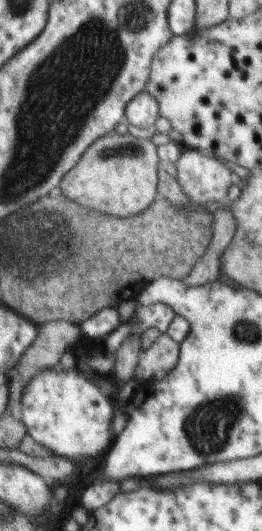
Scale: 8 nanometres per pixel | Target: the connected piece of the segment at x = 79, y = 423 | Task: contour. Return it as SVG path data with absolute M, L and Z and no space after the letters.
M60 365L57 369L43 371L30 382L22 402L23 419L29 434L51 452L76 461L105 456L115 442L113 418L116 406L107 392L78 365L67 370Z

